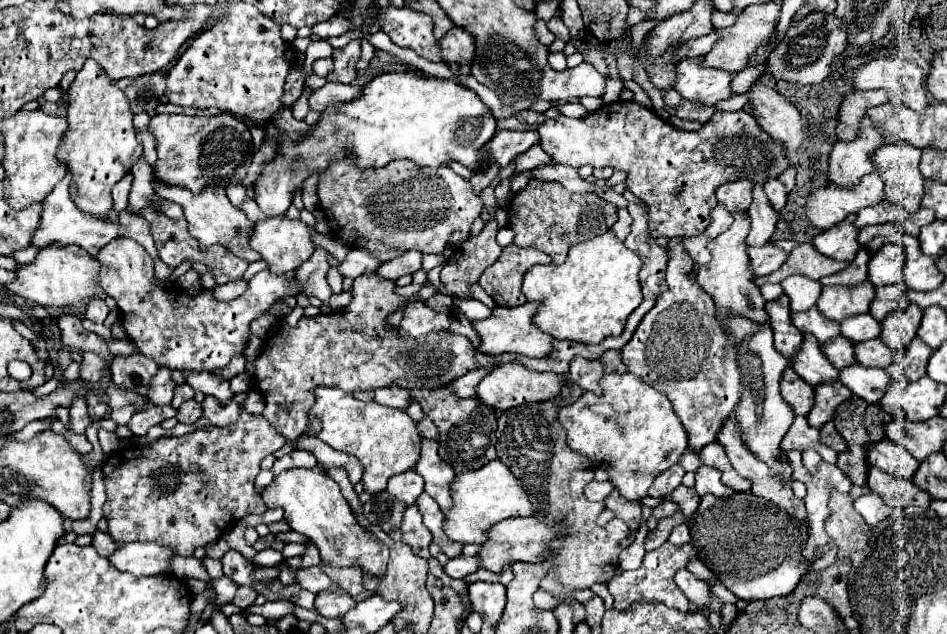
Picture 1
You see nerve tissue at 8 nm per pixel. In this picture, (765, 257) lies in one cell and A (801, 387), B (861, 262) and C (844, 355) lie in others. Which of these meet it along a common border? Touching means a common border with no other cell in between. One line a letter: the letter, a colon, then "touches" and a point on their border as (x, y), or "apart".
A: apart
B: apart
C: apart

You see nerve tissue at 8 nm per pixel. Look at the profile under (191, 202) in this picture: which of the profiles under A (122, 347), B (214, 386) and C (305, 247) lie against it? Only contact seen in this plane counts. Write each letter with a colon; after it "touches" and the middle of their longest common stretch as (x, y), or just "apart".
A: apart
B: apart
C: touches (253, 248)

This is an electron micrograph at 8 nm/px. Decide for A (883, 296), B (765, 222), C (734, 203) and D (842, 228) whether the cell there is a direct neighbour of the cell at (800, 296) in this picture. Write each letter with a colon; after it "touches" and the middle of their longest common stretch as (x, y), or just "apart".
A: apart
B: apart
C: apart
D: apart

